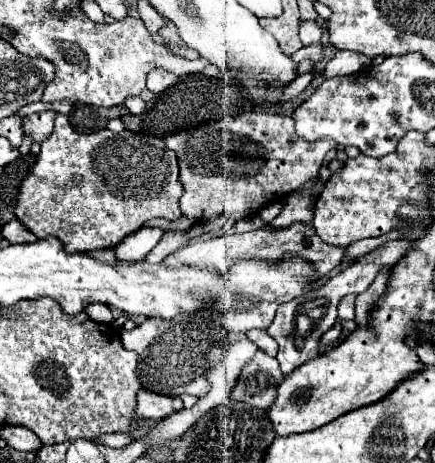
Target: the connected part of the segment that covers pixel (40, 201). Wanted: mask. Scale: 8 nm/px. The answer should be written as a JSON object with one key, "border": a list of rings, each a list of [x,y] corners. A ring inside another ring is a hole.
{"border":[[[57,115],[50,137],[42,143],[42,151],[28,179],[20,185],[20,195],[16,203],[18,221],[28,227],[36,237],[58,237],[62,239],[66,251],[96,251],[110,249],[120,243],[122,237],[140,229],[148,219],[180,219],[180,203],[182,185],[178,181],[178,161],[172,149],[166,147],[160,137],[144,137],[142,133],[134,133],[124,129],[122,133],[112,133],[110,129],[102,129],[96,133],[76,133],[70,127],[69,117]]]}

